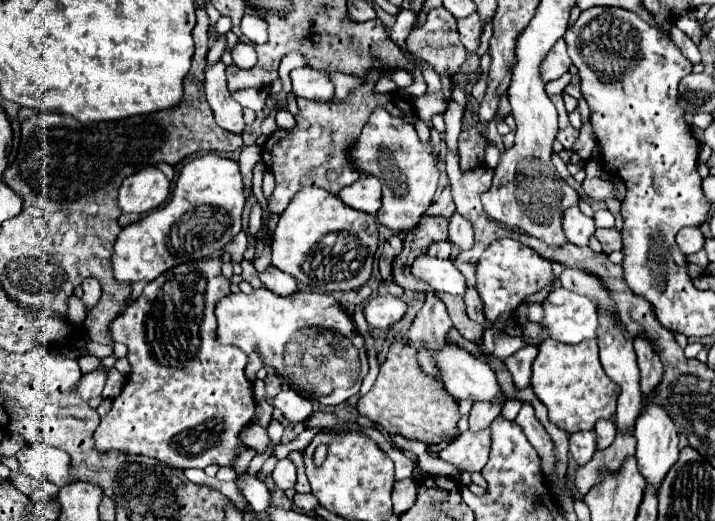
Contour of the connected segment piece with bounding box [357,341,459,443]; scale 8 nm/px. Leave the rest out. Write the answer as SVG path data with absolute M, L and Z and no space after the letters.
M395 341L389 347L387 359L379 369L373 389L357 401L359 415L375 421L387 433L399 433L423 443L441 443L457 437L457 401L433 379L427 377L415 359L415 349Z

